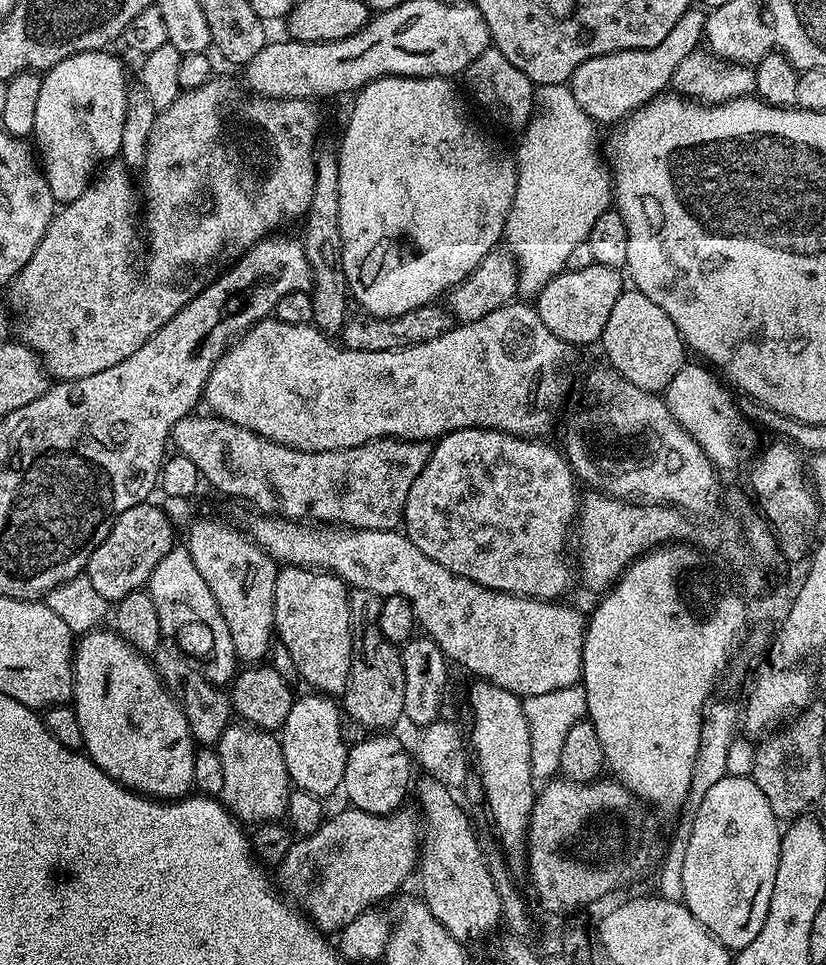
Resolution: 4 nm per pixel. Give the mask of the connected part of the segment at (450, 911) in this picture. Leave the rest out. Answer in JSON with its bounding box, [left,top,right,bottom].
[414,775,503,942]

